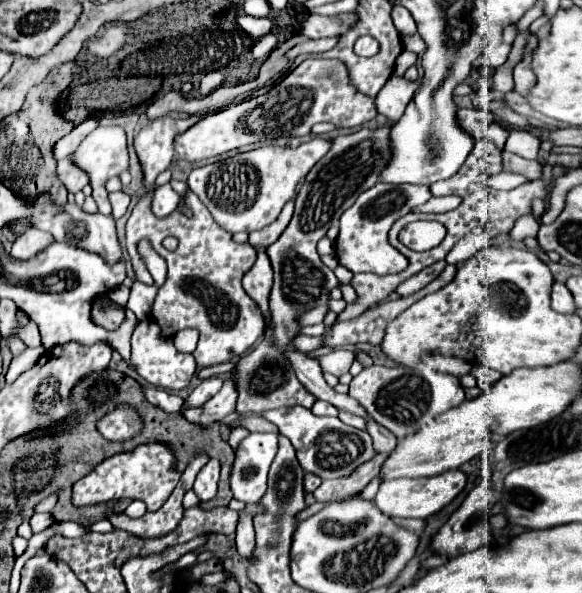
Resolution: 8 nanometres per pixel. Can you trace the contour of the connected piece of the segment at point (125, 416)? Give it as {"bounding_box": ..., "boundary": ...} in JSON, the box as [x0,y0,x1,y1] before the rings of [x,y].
{"bounding_box":[97,405,143,441],"boundary":[[[127,405],[117,407],[113,413],[105,415],[97,423],[99,433],[109,441],[131,439],[133,435],[137,435],[141,431],[141,427],[143,427],[141,417],[137,415],[137,411],[133,407],[127,407]]]}

